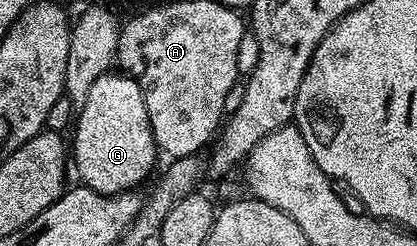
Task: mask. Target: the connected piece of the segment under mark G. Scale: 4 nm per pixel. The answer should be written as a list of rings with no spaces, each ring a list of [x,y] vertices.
[[[111,72],[100,76],[80,103],[76,121],[72,127],[72,166],[78,169],[81,185],[105,196],[122,196],[125,190],[134,190],[154,170],[154,161],[160,158],[160,151],[154,142],[154,133],[148,120],[148,108],[140,88],[133,78],[122,72]]]

